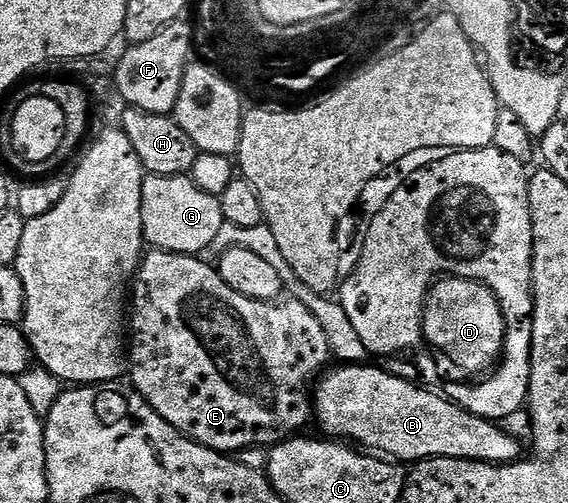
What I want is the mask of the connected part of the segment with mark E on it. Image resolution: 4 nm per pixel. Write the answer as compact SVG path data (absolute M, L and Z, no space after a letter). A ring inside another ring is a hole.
M161 249L146 252L141 258L136 278L131 286L131 332L127 337L127 377L137 394L153 408L171 427L175 427L183 436L190 437L195 443L226 455L240 454L241 450L252 445L272 447L279 441L287 441L300 434L305 424L310 424L314 416L313 403L307 390L326 372L331 356L327 337L319 321L303 305L292 299L278 301L256 301L247 295L239 295L227 283L223 283L220 273L212 264L201 261L200 256L187 253L164 253Z

